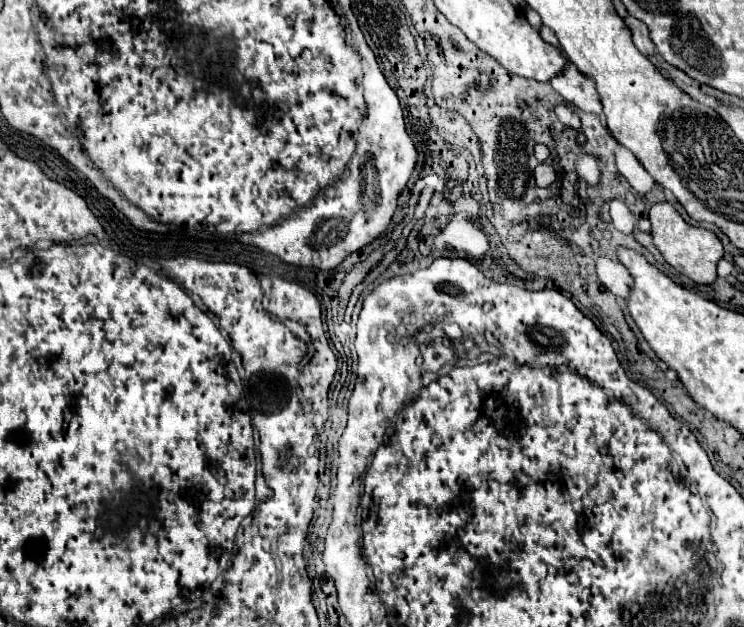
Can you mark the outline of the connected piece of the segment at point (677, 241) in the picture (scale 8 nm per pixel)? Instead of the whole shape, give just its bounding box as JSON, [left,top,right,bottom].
[649,202,723,284]

